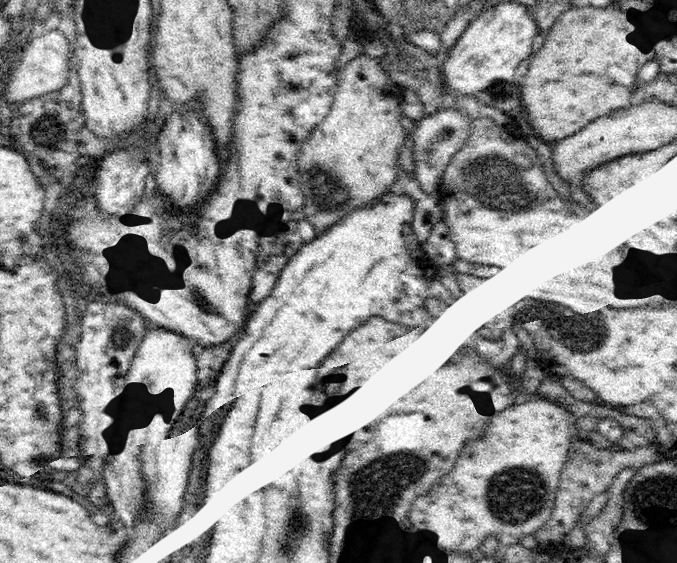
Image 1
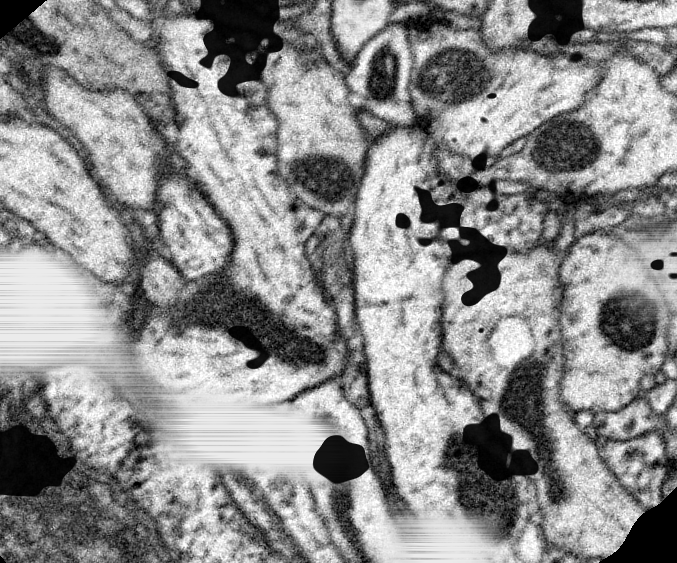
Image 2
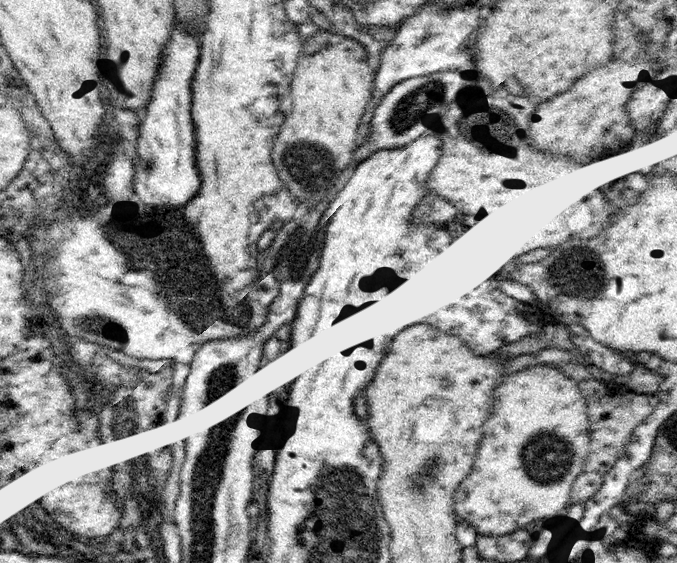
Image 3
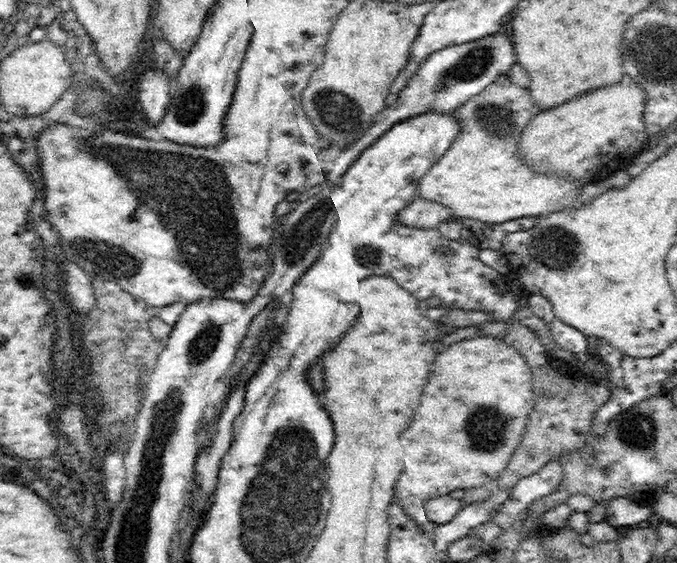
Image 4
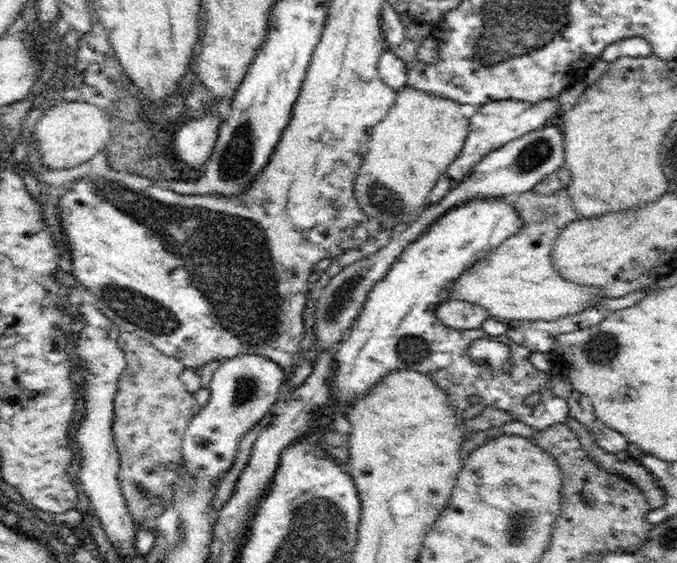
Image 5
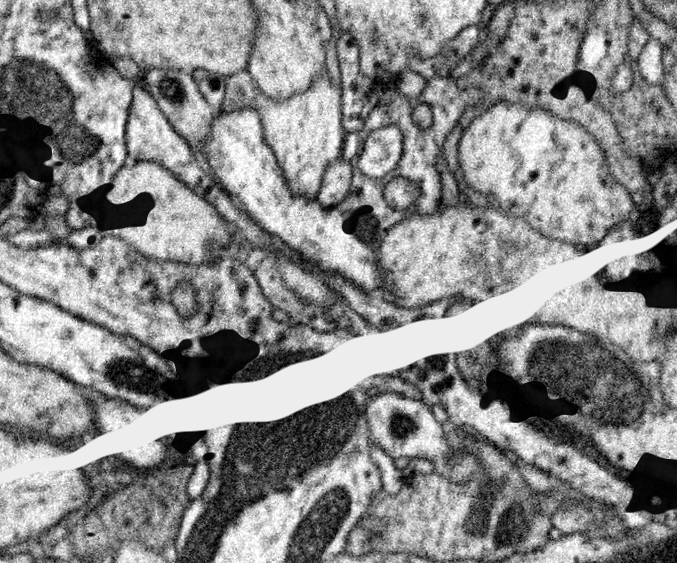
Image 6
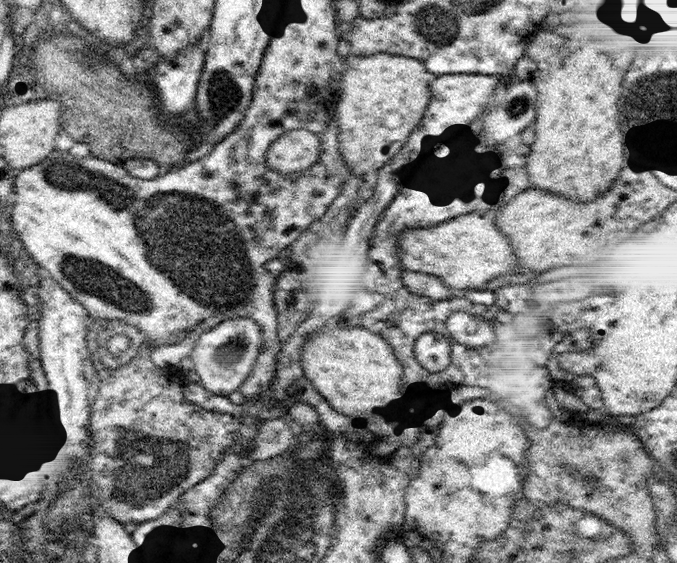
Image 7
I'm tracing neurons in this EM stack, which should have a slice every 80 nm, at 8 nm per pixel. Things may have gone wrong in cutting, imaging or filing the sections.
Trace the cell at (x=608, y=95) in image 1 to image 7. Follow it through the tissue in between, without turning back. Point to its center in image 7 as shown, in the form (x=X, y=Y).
(x=579, y=150)

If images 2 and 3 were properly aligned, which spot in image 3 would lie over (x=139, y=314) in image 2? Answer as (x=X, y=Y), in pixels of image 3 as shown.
(x=85, y=216)

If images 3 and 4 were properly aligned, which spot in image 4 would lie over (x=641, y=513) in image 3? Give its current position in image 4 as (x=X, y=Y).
(x=574, y=503)

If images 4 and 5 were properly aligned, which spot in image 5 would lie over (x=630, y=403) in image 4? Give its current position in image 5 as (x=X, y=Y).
(x=667, y=507)

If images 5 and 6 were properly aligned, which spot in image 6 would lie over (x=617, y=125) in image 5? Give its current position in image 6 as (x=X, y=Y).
(x=154, y=16)

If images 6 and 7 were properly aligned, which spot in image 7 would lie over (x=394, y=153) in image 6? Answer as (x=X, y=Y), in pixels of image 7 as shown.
(x=469, y=338)

